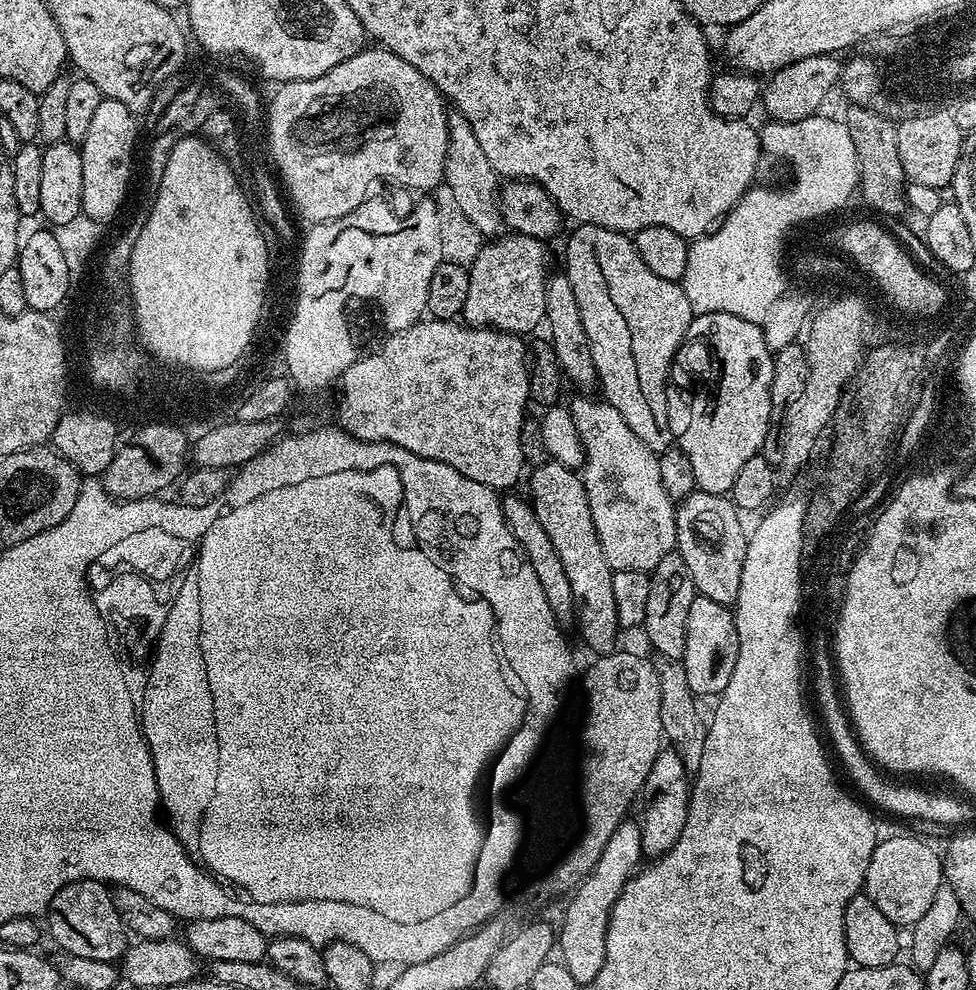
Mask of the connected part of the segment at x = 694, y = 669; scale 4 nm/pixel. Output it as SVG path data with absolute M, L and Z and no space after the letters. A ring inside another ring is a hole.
M697 594L686 622L686 650L682 661L693 696L716 698L726 690L726 682L730 682L730 674L734 674L734 662L738 662L739 645L733 609Z

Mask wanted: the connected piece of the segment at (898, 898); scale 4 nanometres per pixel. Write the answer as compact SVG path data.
M892 836L877 843L864 875L863 891L892 924L913 926L929 909L938 888L944 883L944 866L939 851L936 853L926 841L916 836Z

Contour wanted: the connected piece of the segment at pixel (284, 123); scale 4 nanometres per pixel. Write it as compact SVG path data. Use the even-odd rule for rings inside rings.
M365 46L360 49L358 54L346 58L346 62L338 62L338 66L334 66L334 70L326 70L326 74L318 74L318 78L286 80L277 88L280 89L273 94L272 101L269 99L266 104L266 152L278 173L279 183L282 185L291 207L296 207L297 214L302 219L308 220L309 225L330 222L334 218L342 218L346 214L350 214L350 210L354 210L361 202L369 199L368 187L371 186L372 180L378 179L379 176L385 176L388 180L397 180L400 184L409 184L412 188L436 188L444 184L444 167L448 153L448 117L450 115L446 101L440 91L430 82L430 78L426 78L426 74L414 70L414 66L410 66L410 62L406 62L406 58L398 58L398 54L394 54L389 48Z

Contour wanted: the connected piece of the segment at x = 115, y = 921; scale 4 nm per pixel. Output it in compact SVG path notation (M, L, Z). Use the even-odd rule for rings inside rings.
M79 880L62 886L50 902L46 919L47 935L49 932L60 950L70 956L116 962L130 943L122 918L118 918L118 910L114 910L112 892L99 880Z

